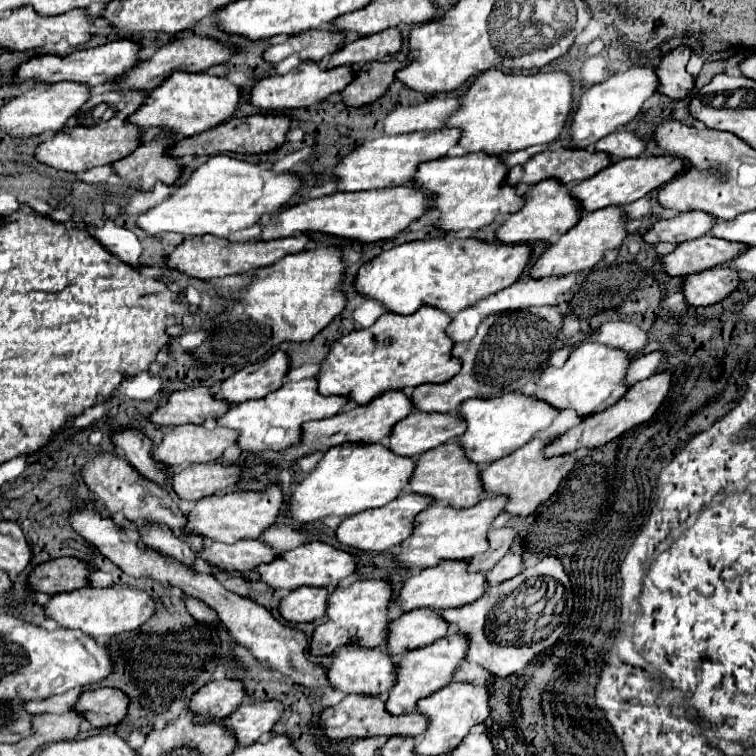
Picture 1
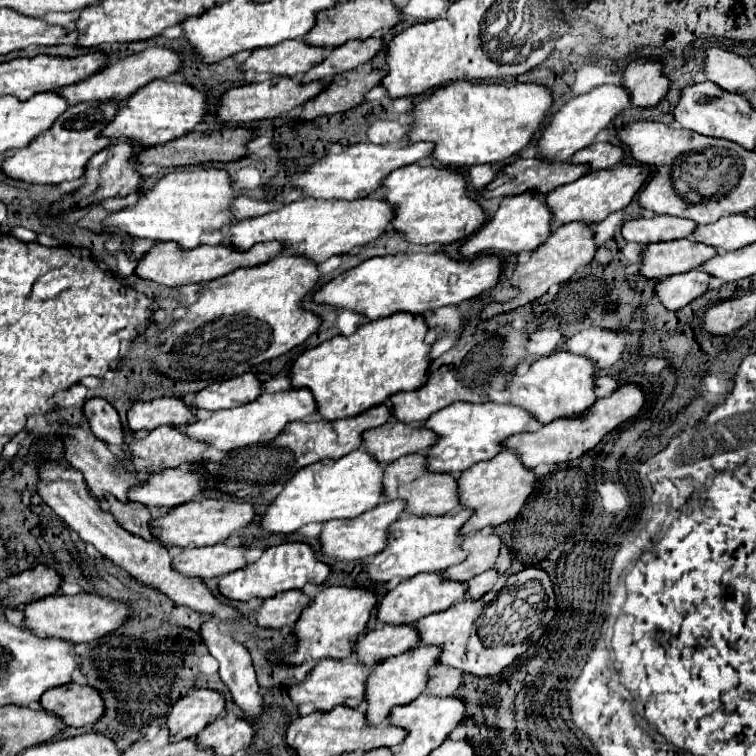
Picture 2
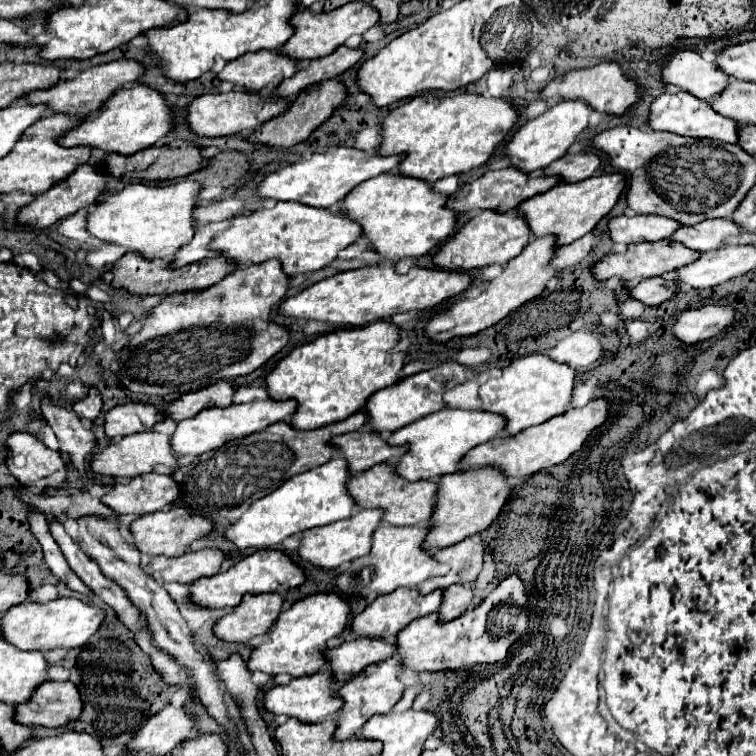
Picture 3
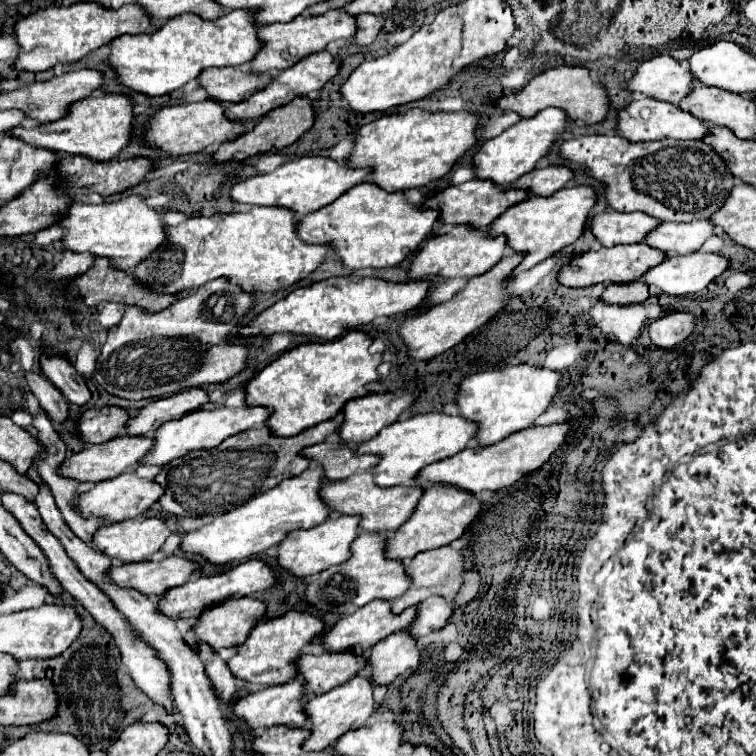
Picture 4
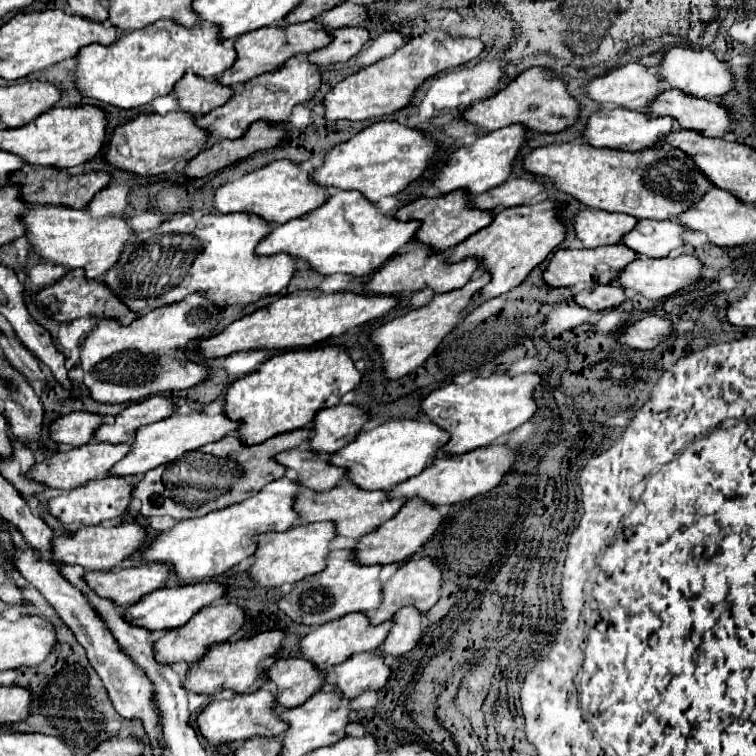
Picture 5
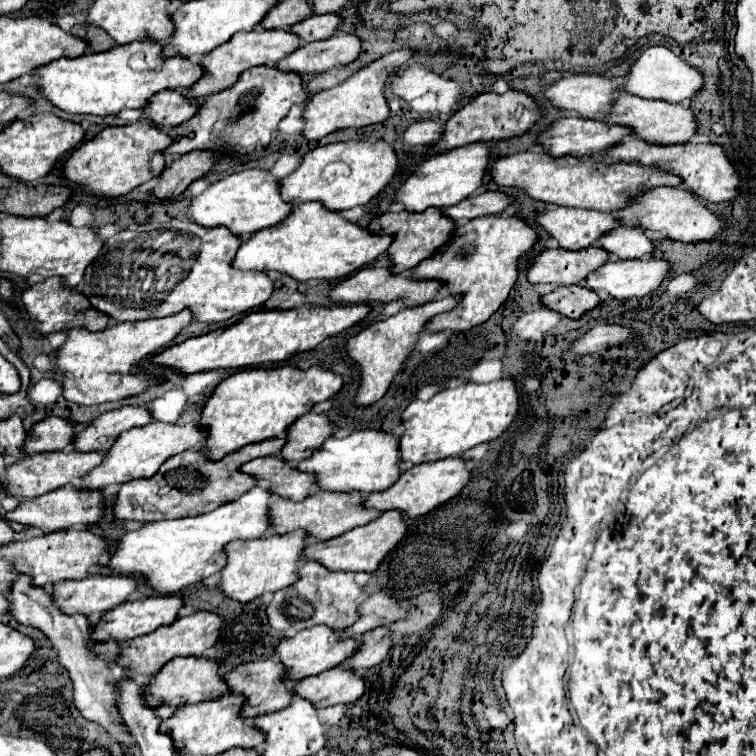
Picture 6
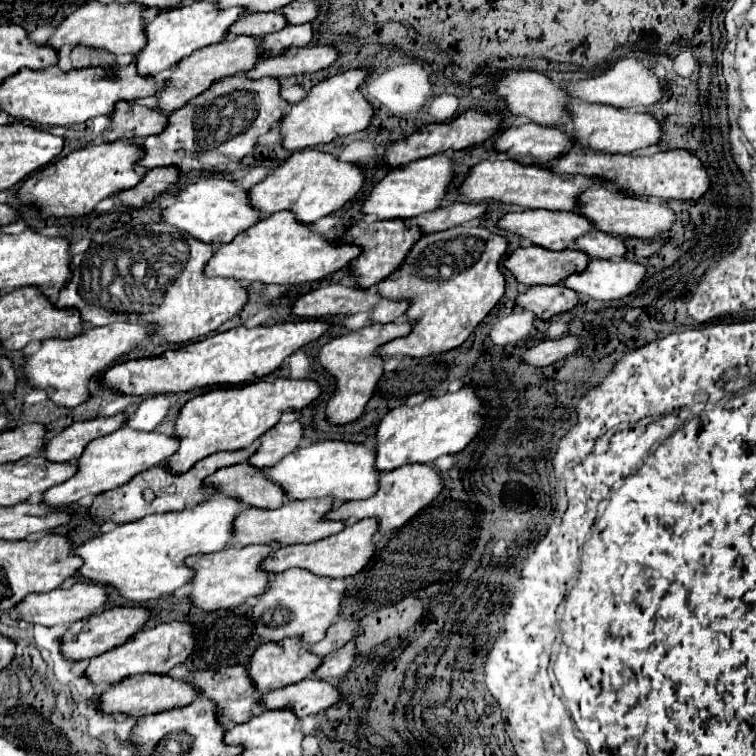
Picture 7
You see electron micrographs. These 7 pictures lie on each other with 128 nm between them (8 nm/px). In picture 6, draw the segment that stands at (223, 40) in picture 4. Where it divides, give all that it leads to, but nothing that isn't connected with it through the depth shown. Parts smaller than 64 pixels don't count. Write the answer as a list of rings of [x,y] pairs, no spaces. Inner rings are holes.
[[[134,40],[132,44],[120,44],[112,48],[112,52],[100,52],[100,56],[78,56],[78,58],[60,58],[56,62],[50,62],[36,70],[40,74],[38,88],[44,92],[44,96],[58,108],[74,114],[118,114],[126,108],[144,108],[152,96],[156,96],[160,90],[166,88],[190,88],[200,80],[200,68],[198,62],[192,62],[184,56],[164,56],[164,44],[156,44],[156,40]]]

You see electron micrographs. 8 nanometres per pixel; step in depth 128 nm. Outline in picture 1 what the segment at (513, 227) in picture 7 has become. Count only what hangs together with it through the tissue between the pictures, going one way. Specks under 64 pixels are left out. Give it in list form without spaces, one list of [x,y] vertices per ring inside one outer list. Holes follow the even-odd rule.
[[[692,210],[686,214],[678,214],[670,220],[658,220],[644,234],[644,240],[650,244],[658,244],[658,242],[680,244],[684,240],[694,240],[708,234],[712,224],[716,224],[714,216],[708,216],[706,212],[700,212],[700,210]]]

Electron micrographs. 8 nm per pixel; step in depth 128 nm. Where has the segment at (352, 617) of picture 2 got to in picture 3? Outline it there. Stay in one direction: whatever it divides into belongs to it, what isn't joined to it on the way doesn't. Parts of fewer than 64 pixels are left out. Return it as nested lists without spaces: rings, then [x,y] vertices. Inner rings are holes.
[[[328,592],[298,600],[290,610],[280,614],[280,618],[270,630],[270,640],[254,648],[248,660],[248,668],[252,672],[260,670],[266,674],[286,672],[294,678],[312,672],[322,672],[328,668],[328,660],[324,656],[324,652],[328,650],[326,642],[330,638],[340,636],[346,630],[348,620],[350,620],[350,602],[344,600],[344,596],[336,596],[334,592]]]

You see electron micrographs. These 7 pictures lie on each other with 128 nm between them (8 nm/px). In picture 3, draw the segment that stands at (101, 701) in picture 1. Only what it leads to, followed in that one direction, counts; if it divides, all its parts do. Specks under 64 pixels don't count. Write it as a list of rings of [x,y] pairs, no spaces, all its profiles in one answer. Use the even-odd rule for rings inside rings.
[[[46,682],[28,702],[16,706],[16,720],[30,726],[66,726],[82,712],[82,700],[72,682]]]

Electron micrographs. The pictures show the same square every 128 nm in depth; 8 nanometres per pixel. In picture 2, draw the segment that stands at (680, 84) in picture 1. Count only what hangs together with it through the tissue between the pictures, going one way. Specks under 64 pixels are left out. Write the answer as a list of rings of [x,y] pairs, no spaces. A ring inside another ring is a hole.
[[[638,58],[628,64],[624,70],[622,84],[630,90],[632,104],[636,106],[656,106],[662,98],[666,98],[672,80],[664,74],[664,64]]]

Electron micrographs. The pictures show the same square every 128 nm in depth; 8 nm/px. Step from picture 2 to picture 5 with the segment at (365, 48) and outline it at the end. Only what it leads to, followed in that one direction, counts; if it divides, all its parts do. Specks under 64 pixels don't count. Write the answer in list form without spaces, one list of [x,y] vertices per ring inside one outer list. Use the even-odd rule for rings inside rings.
[[[294,56],[280,68],[278,72],[268,72],[262,76],[256,76],[244,84],[234,86],[236,94],[220,108],[214,108],[212,112],[198,116],[196,124],[200,128],[206,128],[210,132],[210,140],[224,140],[224,138],[240,138],[248,126],[256,120],[268,120],[268,122],[284,122],[290,116],[290,110],[300,104],[314,98],[322,82],[322,72],[316,68],[316,64],[308,64],[306,56]]]

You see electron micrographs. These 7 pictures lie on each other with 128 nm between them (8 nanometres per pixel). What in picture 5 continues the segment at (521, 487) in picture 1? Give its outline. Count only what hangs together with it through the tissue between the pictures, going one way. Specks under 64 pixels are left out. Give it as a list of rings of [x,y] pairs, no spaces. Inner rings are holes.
[[[408,500],[392,520],[382,524],[376,532],[360,538],[360,542],[356,544],[356,556],[362,564],[392,564],[406,560],[424,544],[428,544],[432,540],[432,534],[436,536],[436,530],[444,524],[444,520],[446,512],[442,508],[424,504],[424,500]]]

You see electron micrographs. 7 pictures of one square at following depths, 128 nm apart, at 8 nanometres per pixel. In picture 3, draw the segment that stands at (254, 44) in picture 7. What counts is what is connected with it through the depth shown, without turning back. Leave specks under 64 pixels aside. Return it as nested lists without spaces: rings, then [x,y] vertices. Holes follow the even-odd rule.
[[[350,2],[344,4],[332,12],[314,12],[306,8],[304,12],[296,12],[292,16],[292,26],[296,28],[294,36],[284,44],[284,54],[300,60],[314,60],[332,54],[336,48],[344,46],[344,42],[354,34],[364,34],[368,28],[372,28],[378,22],[378,10],[372,8],[372,4],[366,2]]]

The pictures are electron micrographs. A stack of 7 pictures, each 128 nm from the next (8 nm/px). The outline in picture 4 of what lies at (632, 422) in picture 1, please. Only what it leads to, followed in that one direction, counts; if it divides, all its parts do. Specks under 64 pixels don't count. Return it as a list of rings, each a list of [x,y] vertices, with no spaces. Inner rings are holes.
[[[566,420],[562,424],[524,428],[498,444],[466,448],[466,450],[458,452],[456,456],[444,458],[444,460],[434,462],[428,468],[424,468],[420,472],[420,480],[422,480],[420,486],[424,486],[426,480],[444,482],[444,484],[454,484],[458,488],[464,488],[472,494],[478,494],[480,490],[500,490],[500,488],[512,486],[524,474],[530,474],[530,472],[538,470],[540,466],[544,466],[548,462],[548,458],[566,444],[570,430],[572,430],[572,422]]]

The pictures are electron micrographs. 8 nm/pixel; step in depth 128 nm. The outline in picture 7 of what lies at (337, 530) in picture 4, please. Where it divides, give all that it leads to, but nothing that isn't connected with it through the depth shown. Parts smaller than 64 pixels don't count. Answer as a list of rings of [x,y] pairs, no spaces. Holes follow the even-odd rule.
[[[254,544],[244,548],[226,548],[212,554],[196,554],[186,560],[190,568],[196,570],[192,578],[192,602],[202,610],[218,610],[218,608],[236,608],[246,602],[250,596],[260,596],[268,590],[270,572],[262,568],[262,560],[274,552],[276,544]]]

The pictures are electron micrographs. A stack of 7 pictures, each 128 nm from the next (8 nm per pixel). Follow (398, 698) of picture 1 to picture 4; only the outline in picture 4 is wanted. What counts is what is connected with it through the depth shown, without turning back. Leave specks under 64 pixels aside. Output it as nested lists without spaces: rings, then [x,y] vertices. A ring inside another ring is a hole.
[[[358,674],[350,682],[346,682],[344,686],[338,686],[338,688],[326,692],[326,694],[310,698],[304,704],[304,710],[310,718],[308,722],[310,722],[310,730],[312,730],[312,736],[304,742],[304,750],[308,750],[308,752],[310,750],[324,750],[330,744],[334,744],[344,732],[368,724],[370,718],[374,716],[374,712],[378,710],[378,704],[374,700],[372,678]]]

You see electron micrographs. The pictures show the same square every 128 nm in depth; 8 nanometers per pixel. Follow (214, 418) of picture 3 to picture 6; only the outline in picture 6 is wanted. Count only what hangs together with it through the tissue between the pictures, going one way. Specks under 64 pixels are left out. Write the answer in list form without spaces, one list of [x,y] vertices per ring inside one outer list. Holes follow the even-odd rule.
[[[152,422],[146,424],[142,428],[130,428],[128,432],[122,432],[114,446],[106,452],[104,462],[100,466],[96,466],[82,482],[82,488],[88,490],[96,490],[96,488],[104,488],[110,484],[124,484],[136,478],[150,478],[158,472],[158,468],[172,456],[190,450],[190,448],[198,448],[204,446],[206,442],[206,434],[208,430],[202,428],[198,422],[190,422],[190,424],[166,424],[166,422]]]

